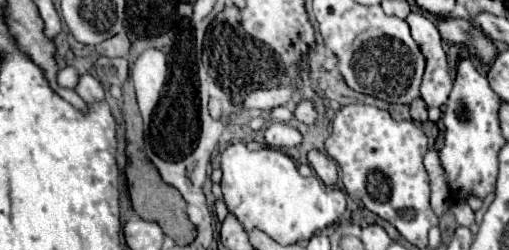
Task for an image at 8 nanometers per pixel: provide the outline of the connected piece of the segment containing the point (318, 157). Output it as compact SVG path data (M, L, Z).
M311 149L307 153L307 161L315 169L315 173L321 177L321 181L325 185L335 185L337 183L337 165L327 153L323 153L319 149Z

